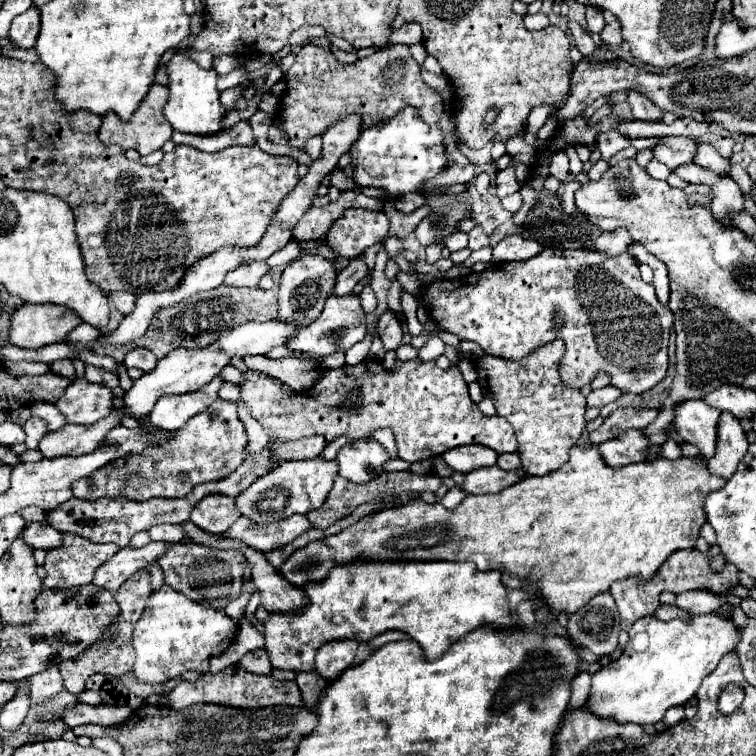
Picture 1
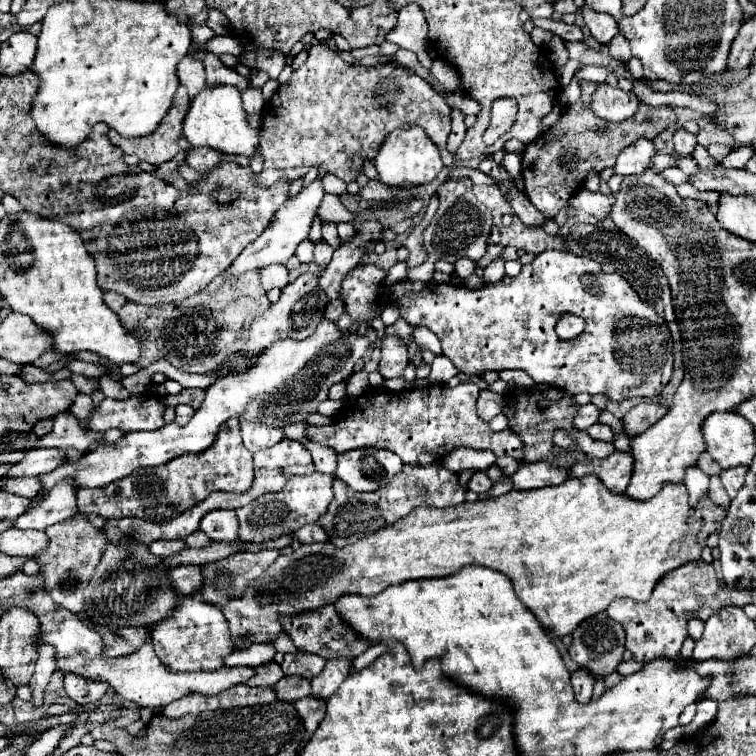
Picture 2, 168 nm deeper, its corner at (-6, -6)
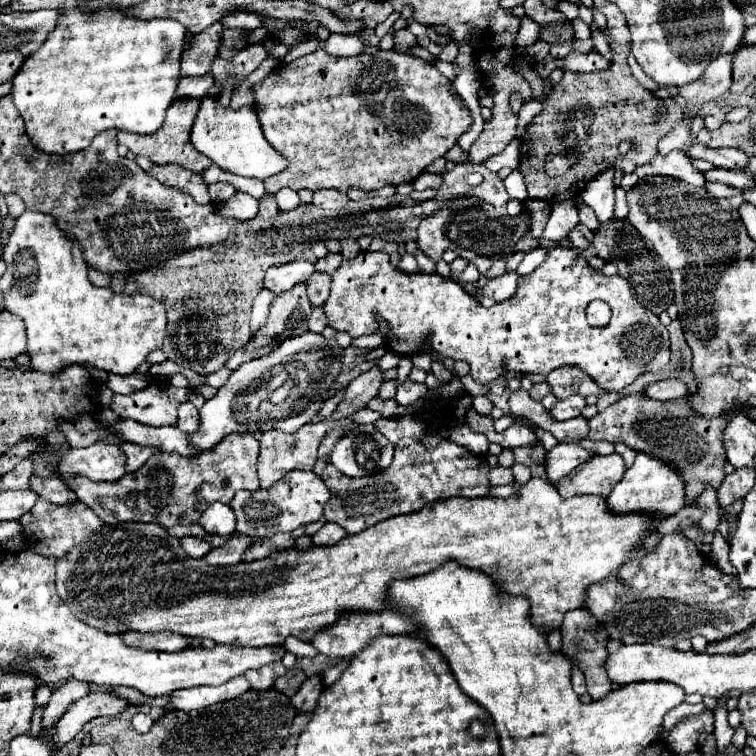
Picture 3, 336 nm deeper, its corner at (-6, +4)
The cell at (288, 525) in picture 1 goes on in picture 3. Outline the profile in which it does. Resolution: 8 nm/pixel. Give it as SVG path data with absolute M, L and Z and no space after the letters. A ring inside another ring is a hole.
M326 522L316 534L312 534L312 542L314 542L314 544L326 544L326 546L332 546L332 544L340 542L344 536L346 536L346 530L344 530L344 528L340 528L338 524Z

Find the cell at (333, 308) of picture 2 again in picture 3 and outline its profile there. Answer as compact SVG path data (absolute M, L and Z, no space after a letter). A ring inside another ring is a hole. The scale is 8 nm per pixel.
M320 306L314 308L312 314L310 314L310 320L308 320L308 328L310 328L312 332L322 332L326 326L328 326L328 324L326 324L326 314L324 314L324 310L322 310Z

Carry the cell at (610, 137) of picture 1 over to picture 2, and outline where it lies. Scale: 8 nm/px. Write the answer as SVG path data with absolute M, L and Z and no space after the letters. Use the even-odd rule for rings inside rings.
M638 140L634 146L628 146L618 156L618 162L614 166L616 174L644 174L648 168L652 168L652 158L656 154L656 146L652 140Z

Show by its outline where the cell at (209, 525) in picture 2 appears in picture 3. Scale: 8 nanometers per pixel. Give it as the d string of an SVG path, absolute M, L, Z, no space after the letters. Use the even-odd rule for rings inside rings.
M210 504L210 508L206 508L206 512L202 512L198 522L204 526L206 532L220 534L220 536L228 536L236 528L234 512L228 504Z

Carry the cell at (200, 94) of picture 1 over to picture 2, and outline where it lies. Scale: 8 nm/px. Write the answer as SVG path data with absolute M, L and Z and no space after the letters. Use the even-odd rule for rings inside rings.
M206 86L192 100L192 106L184 118L184 136L194 148L212 148L222 154L242 154L248 158L254 158L260 146L260 132L250 128L240 92L234 86Z

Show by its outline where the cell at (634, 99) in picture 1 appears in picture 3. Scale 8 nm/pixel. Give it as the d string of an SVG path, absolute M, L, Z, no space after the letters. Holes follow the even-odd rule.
M694 142L694 148L686 152L690 158L700 158L706 162L712 162L714 166L722 168L736 168L736 166L746 166L748 156L738 150L738 148L708 148L700 142Z

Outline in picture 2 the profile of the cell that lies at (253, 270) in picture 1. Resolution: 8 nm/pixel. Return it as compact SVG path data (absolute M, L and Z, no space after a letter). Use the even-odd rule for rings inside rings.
M270 264L266 270L262 270L262 286L264 290L272 288L284 288L290 282L288 278L288 268L282 264Z

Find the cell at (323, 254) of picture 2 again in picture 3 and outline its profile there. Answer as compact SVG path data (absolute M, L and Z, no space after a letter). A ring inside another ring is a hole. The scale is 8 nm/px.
M328 254L326 258L320 258L320 260L316 262L316 270L318 270L318 272L328 272L328 274L332 274L332 272L340 266L340 262L342 262L342 254Z

